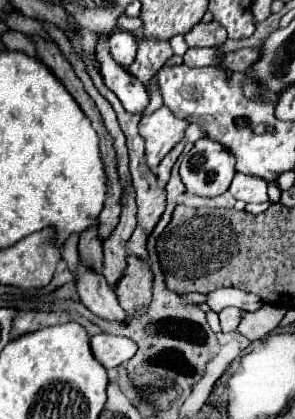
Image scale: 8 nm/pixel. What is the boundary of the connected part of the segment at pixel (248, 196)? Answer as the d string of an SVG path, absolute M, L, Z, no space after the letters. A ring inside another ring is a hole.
M236 174L228 192L242 202L268 202L268 194L266 194L266 182L262 178L254 178L254 176L246 176L246 174Z

